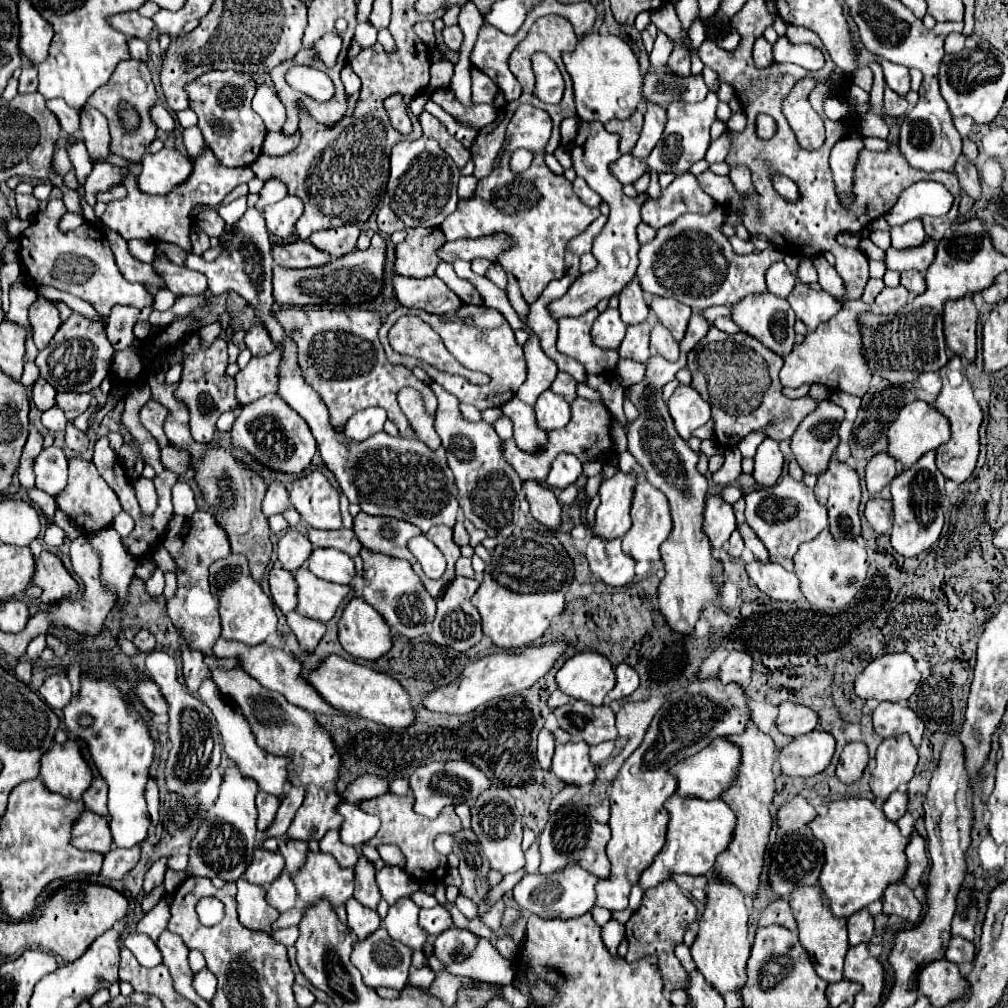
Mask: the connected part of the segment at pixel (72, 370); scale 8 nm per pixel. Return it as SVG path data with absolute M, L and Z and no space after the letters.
M73 313L67 321L61 323L49 345L43 351L39 351L35 365L39 367L41 377L57 391L87 393L97 389L101 381L109 375L113 353L115 349L107 339L105 325L99 321L89 321L79 313Z

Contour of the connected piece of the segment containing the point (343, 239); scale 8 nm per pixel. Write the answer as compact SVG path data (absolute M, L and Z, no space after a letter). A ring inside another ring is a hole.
M351 223L351 225L341 225L341 227L335 227L335 229L313 233L309 241L317 249L327 251L333 257L341 257L341 255L355 249L357 237L359 237L359 227L355 223Z

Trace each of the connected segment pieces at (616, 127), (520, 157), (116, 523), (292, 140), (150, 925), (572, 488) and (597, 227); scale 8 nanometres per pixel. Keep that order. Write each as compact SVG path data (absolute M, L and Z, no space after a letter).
M635 111L627 121L609 121L605 125L605 129L609 133L619 135L619 151L621 151L621 155L633 151L633 147L635 147L635 143L639 139L641 127L643 127L643 113L641 111Z
M518 149L514 151L510 159L510 167L514 173L522 173L530 166L533 153L526 149Z
M121 511L121 513L113 519L113 529L115 529L121 537L127 537L127 535L133 531L133 527L135 527L135 521L133 521L133 517L131 517L129 513L125 513L125 511Z
M279 131L279 133L267 133L265 143L263 143L263 153L271 153L271 155L283 155L293 151L299 145L299 137L301 131L295 131L291 135Z
M165 897L149 911L143 915L143 919L137 923L137 931L149 935L153 941L159 939L159 935L167 929L167 921L169 921L169 905L165 901Z
M570 485L565 489L557 490L556 497L557 500L565 505L571 505L578 495L578 487L575 485Z
M601 215L599 219L595 219L581 235L573 237L569 243L567 243L567 253L573 253L573 255L583 255L587 251L591 251L591 245L593 245L593 239L599 235L599 231L603 229L607 217Z

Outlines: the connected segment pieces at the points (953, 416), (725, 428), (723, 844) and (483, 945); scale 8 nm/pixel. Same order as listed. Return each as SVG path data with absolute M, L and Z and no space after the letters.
M955 355L943 369L941 369L941 379L943 379L943 389L935 399L935 407L945 413L945 417L951 423L951 439L947 443L943 443L939 447L939 471L955 481L955 483L963 483L965 479L971 477L975 463L977 463L977 455L979 455L979 427L983 421L983 411L979 407L979 403L973 397L973 389L963 373L963 365L961 359Z
M711 327L703 341L699 341L699 345L687 353L687 369L693 375L691 387L695 387L699 395L711 405L715 439L723 447L735 447L747 433L763 429L771 419L775 419L777 425L767 431L767 437L777 441L791 439L801 419L811 413L811 409L815 409L817 401L809 395L803 399L787 399L781 395L781 367L781 357L765 349L759 341L743 331L729 335Z
M671 795L665 801L665 809L671 813L667 841L652 865L645 869L640 876L639 883L641 883L643 891L659 885L661 881L671 879L673 875L681 875L681 873L707 875L715 865L715 857L729 847L733 833L735 833L737 817L731 811L731 807L721 799L719 801L703 801L699 797Z
M477 937L477 949L469 955L467 961L447 965L447 971L451 975L467 975L493 985L511 985L515 979L513 961L501 957L491 941L483 937Z

